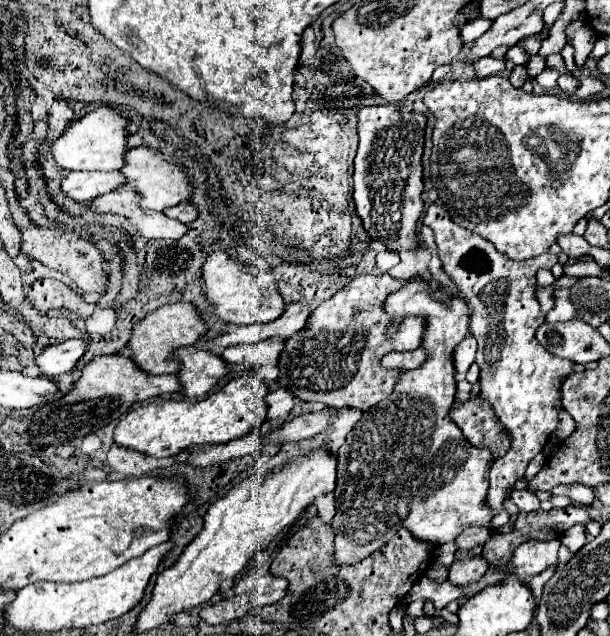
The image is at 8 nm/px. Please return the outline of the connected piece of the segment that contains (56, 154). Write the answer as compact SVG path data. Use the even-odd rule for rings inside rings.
M96 108L80 120L72 120L70 126L52 144L50 154L62 170L120 170L124 164L126 148L126 116L112 108Z

